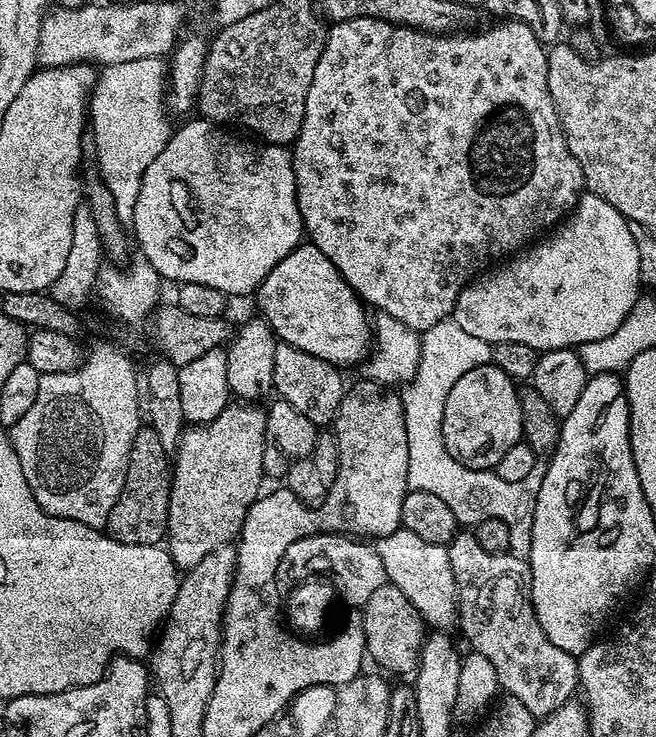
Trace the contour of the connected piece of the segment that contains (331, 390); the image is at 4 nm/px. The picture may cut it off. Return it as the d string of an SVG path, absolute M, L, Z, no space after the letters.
M277 343L274 350L274 382L272 387L279 399L290 402L298 414L310 418L318 426L331 425L339 412L339 404L346 391L344 376L337 365L326 362L322 358L314 358L314 354L306 354L306 350L298 350L289 344Z

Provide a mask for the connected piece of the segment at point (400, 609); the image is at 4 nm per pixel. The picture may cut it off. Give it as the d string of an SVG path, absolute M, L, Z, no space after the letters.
M386 582L382 586L378 586L378 590L374 590L374 594L370 594L370 598L362 605L362 611L364 613L364 646L370 660L373 660L378 667L385 668L385 670L380 669L385 673L415 673L420 662L420 651L424 645L426 625L424 619L418 614L418 610L414 610L410 598L406 598L406 594L402 594L402 590L398 590L394 585Z

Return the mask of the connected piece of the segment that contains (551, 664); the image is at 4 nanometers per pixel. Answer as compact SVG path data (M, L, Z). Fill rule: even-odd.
M472 530L457 531L455 538L446 547L450 554L450 570L454 570L459 631L464 631L470 646L468 648L494 666L499 687L507 695L518 698L536 718L550 715L567 700L573 699L580 679L576 669L578 660L566 650L558 650L558 646L554 646L554 642L546 638L542 626L538 626L538 614L532 601L532 568L527 559L508 552L490 554L490 550L482 550L482 546L478 546L476 533Z

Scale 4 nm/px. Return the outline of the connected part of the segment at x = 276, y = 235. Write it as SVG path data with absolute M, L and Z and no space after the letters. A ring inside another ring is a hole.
M195 119L186 121L173 136L171 133L165 139L162 150L156 153L154 162L150 162L150 166L146 166L146 174L142 178L142 188L138 190L138 202L132 203L130 217L132 228L130 224L130 232L135 243L136 240L140 243L139 255L148 260L150 266L154 266L161 281L176 280L177 285L199 282L202 286L214 286L214 290L222 290L224 295L229 298L235 298L235 296L251 297L266 278L266 274L270 274L270 270L274 270L274 266L278 266L278 262L282 262L282 258L286 258L286 254L294 251L306 236L302 214L298 210L292 153L283 144L265 144L252 138L239 140L236 137L239 135L227 127L214 124L211 120Z

